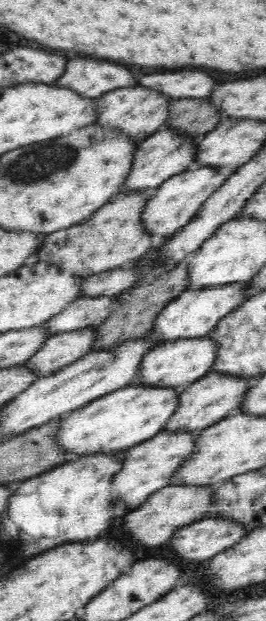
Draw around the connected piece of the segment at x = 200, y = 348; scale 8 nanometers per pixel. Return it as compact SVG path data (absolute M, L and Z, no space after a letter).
M208 336L196 340L176 340L158 344L140 357L129 385L138 388L172 388L177 394L189 385L205 377L212 367L213 345Z

